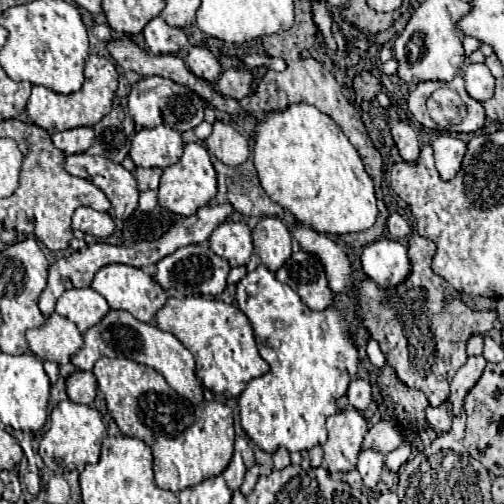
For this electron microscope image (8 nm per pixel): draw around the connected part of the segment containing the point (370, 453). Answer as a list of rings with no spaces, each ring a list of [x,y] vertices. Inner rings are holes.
[[[364,450],[358,456],[356,468],[358,468],[358,472],[364,480],[364,486],[368,490],[374,490],[376,484],[380,482],[380,474],[382,474],[382,468],[384,468],[384,456],[374,452],[374,450]]]

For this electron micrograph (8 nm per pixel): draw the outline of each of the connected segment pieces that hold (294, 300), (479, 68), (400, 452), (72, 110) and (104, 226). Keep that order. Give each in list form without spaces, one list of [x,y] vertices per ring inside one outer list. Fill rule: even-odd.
[[[260,264],[254,272],[248,272],[236,284],[236,304],[248,316],[254,328],[260,356],[270,364],[270,372],[248,384],[238,396],[244,432],[258,448],[266,452],[274,452],[278,446],[284,446],[290,452],[302,452],[310,450],[314,444],[324,444],[326,418],[338,412],[336,400],[346,394],[348,384],[356,376],[358,368],[358,350],[354,350],[354,344],[346,334],[344,318],[332,306],[320,312],[312,312],[308,306],[302,304],[298,294],[290,286],[278,282],[264,264]]]
[[[468,64],[464,68],[464,80],[466,80],[466,92],[478,100],[486,102],[494,94],[494,76],[490,74],[486,64]]]
[[[408,444],[392,450],[390,454],[386,454],[386,468],[388,468],[390,472],[398,472],[398,468],[408,462],[410,454],[412,454],[412,448],[410,448]]]
[[[92,54],[86,60],[86,80],[84,80],[82,90],[64,96],[46,86],[34,86],[32,96],[28,100],[26,114],[32,124],[44,128],[46,132],[68,130],[68,128],[76,128],[76,126],[94,126],[110,112],[116,88],[118,88],[118,72],[116,72],[114,64],[102,56]]]
[[[80,206],[72,218],[72,230],[82,230],[84,234],[106,238],[114,232],[114,222],[108,212],[96,212],[92,208]]]

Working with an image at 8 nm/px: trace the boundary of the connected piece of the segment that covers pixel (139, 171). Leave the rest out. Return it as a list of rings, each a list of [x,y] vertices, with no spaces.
[[[136,168],[134,176],[136,176],[136,180],[138,180],[140,192],[144,192],[144,190],[148,190],[148,188],[158,188],[162,170],[160,170],[160,168]]]

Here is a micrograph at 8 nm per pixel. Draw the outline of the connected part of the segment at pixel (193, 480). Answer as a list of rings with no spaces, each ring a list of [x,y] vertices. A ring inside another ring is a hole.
[[[100,358],[94,366],[94,374],[98,380],[98,388],[106,396],[108,412],[116,420],[118,428],[126,436],[134,436],[144,440],[154,454],[154,476],[156,484],[164,490],[170,490],[174,494],[182,492],[184,488],[196,486],[206,478],[218,476],[224,472],[232,458],[232,446],[234,446],[234,420],[232,420],[232,408],[222,402],[200,402],[192,404],[190,400],[176,394],[162,374],[158,374],[150,366],[142,366],[138,362],[130,362],[126,358]]]

